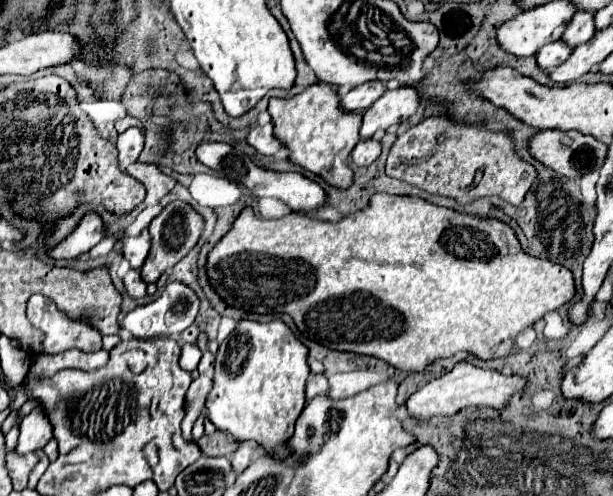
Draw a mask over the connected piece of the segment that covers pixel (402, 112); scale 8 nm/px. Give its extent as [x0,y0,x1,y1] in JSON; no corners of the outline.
[360,85,420,139]

